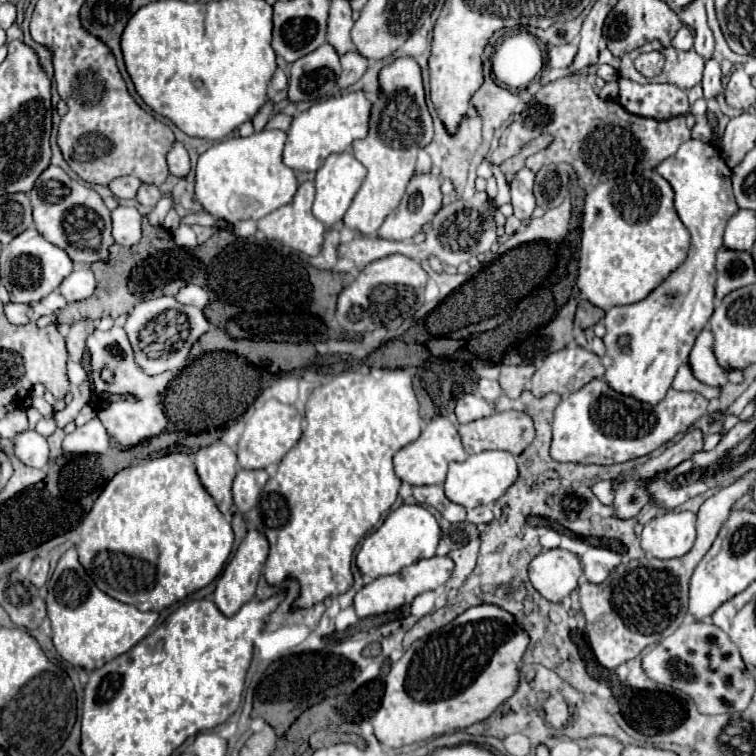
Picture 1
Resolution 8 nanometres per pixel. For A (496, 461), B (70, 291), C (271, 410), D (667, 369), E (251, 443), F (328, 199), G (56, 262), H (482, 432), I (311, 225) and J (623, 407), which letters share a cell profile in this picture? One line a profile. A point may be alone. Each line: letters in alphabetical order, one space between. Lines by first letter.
A
B
C E
D
F
G
H
I
J

